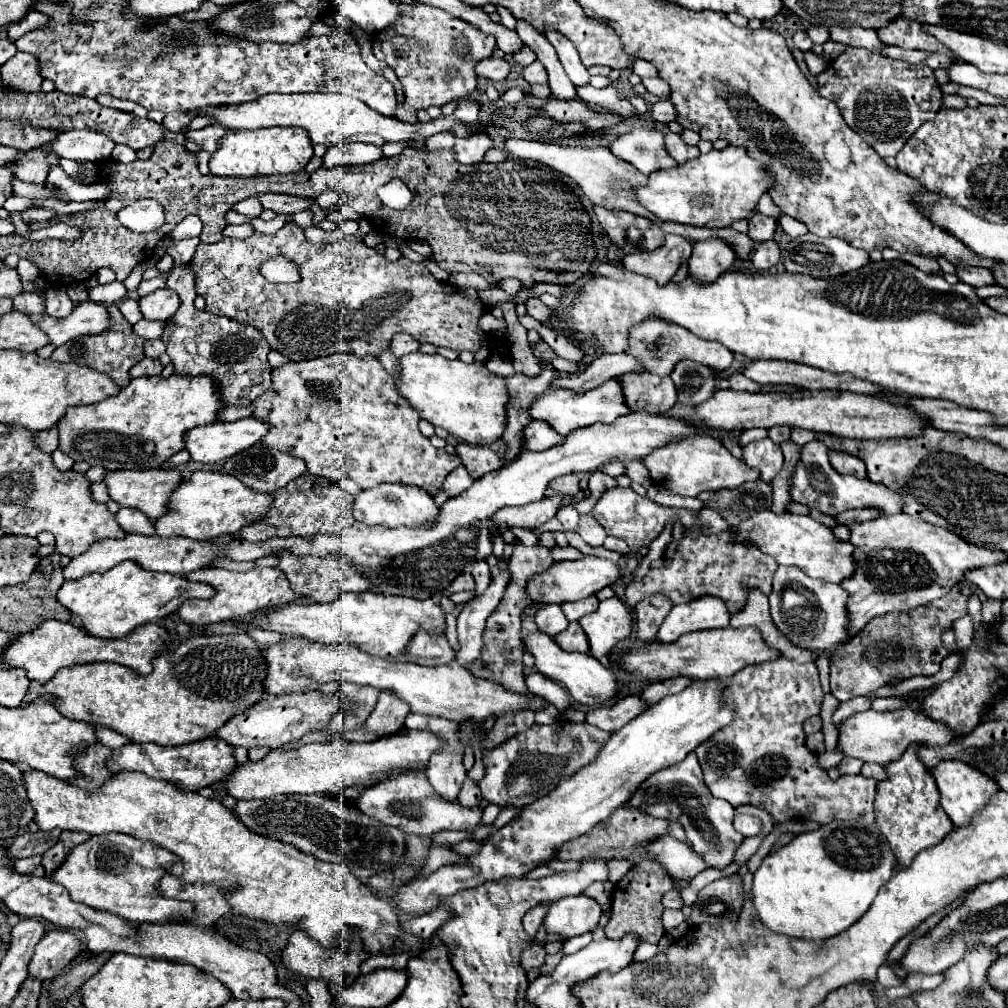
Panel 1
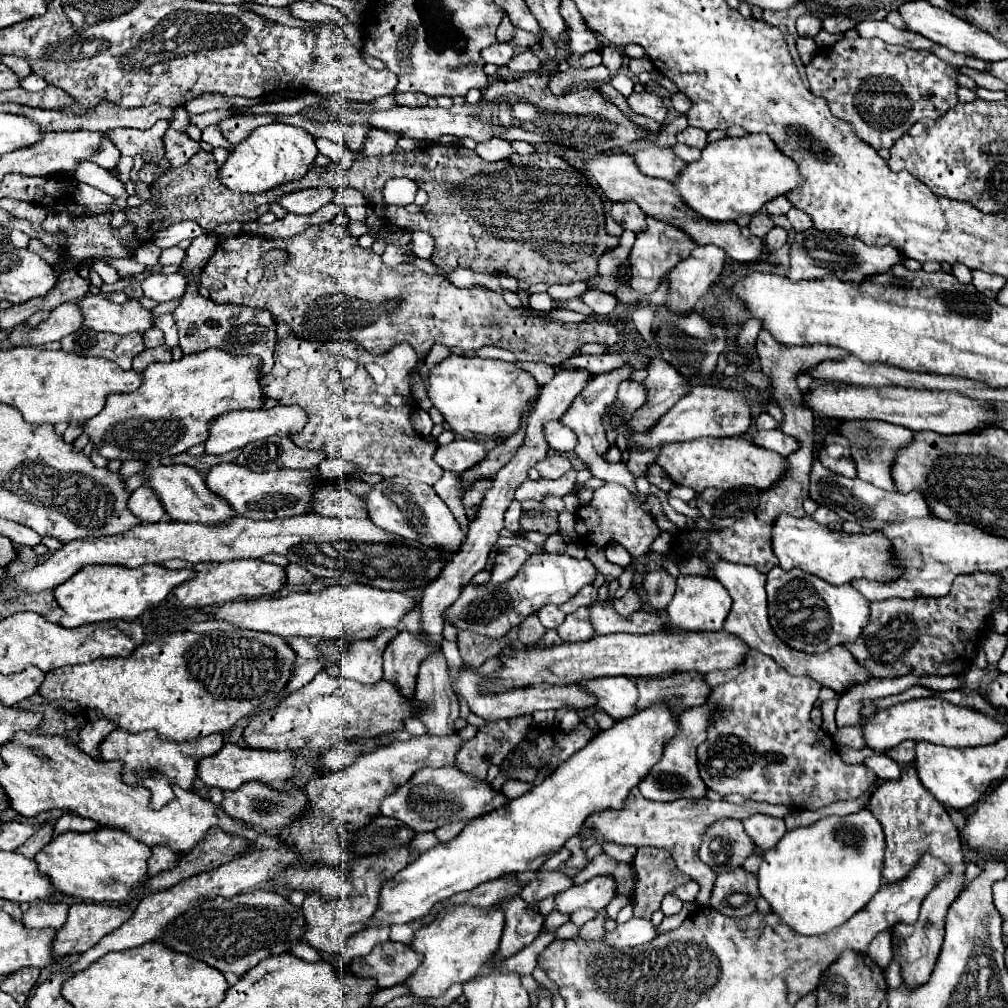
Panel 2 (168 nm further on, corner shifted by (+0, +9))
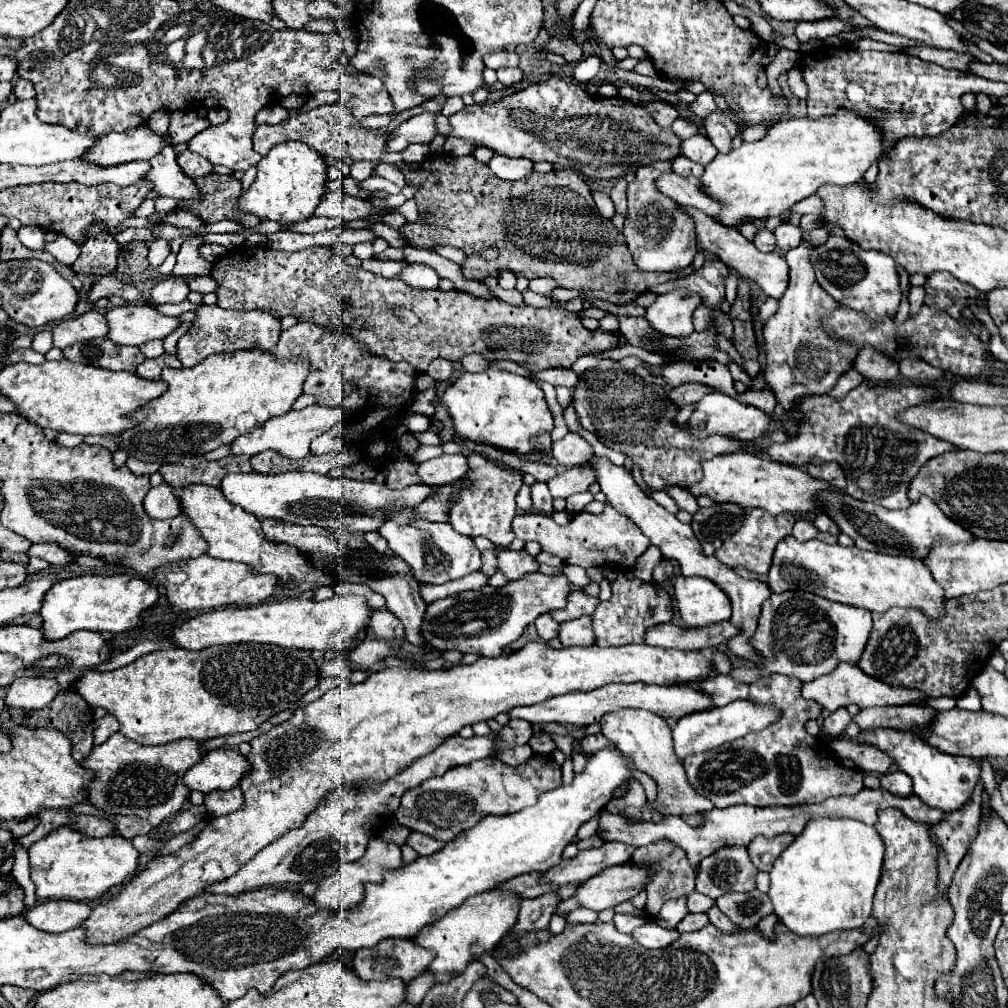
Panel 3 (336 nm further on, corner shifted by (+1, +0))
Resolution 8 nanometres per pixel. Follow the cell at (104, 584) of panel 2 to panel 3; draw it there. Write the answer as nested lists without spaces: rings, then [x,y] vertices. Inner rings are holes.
[[[111,572],[111,574],[81,574],[65,578],[53,584],[41,602],[41,618],[43,618],[43,634],[47,640],[61,640],[75,630],[91,630],[91,632],[111,632],[119,634],[131,630],[139,614],[153,606],[159,598],[157,586],[147,580],[129,574],[129,572]]]

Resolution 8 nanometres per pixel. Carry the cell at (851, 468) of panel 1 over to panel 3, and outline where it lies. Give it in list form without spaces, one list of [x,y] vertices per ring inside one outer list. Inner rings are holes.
[[[831,462],[831,464],[823,464],[823,466],[807,466],[807,472],[815,478],[827,480],[829,484],[833,484],[839,490],[845,490],[845,476],[843,470],[839,468],[839,464]]]

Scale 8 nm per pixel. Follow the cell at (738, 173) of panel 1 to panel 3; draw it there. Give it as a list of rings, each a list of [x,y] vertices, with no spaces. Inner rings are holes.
[[[837,110],[835,114],[823,116],[819,120],[783,118],[777,124],[771,124],[767,128],[765,138],[751,144],[743,142],[731,154],[717,154],[715,160],[705,166],[705,174],[701,180],[703,180],[703,190],[711,198],[723,202],[723,210],[721,210],[721,216],[717,216],[717,220],[725,226],[737,226],[737,222],[745,216],[753,220],[781,216],[793,204],[815,194],[819,186],[825,186],[825,184],[849,186],[859,182],[863,180],[863,174],[869,170],[869,166],[885,158],[893,148],[895,144],[885,144],[883,134],[873,122],[849,110]]]

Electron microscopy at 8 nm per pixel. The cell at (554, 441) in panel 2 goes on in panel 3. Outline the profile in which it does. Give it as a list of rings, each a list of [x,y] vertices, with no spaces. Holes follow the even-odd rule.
[[[569,432],[553,444],[553,458],[563,466],[581,466],[593,458],[593,448],[585,438]]]

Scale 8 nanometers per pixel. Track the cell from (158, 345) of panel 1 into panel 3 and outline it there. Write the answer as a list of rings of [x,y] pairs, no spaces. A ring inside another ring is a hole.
[[[151,340],[139,346],[139,350],[145,354],[145,358],[157,358],[163,354],[163,340]]]

